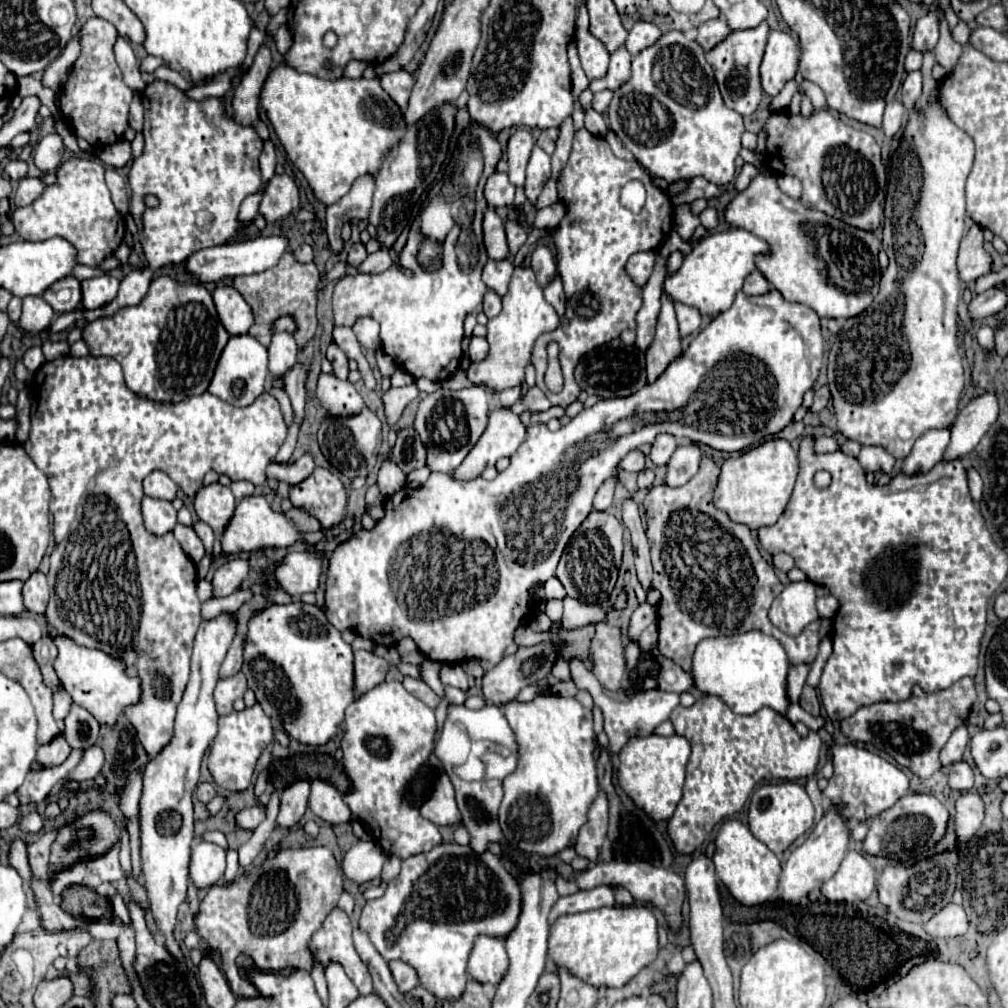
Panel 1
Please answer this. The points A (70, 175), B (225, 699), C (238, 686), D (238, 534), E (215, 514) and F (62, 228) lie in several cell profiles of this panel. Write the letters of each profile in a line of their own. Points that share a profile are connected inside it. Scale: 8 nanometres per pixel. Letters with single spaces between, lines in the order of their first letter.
A F
B C
D
E

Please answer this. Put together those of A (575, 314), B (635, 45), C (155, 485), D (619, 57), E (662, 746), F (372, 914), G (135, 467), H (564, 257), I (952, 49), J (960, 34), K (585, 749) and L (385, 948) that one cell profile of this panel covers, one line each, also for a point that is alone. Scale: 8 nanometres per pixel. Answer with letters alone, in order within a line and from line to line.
A H
B
C
D
E
F L
G
I
J
K

